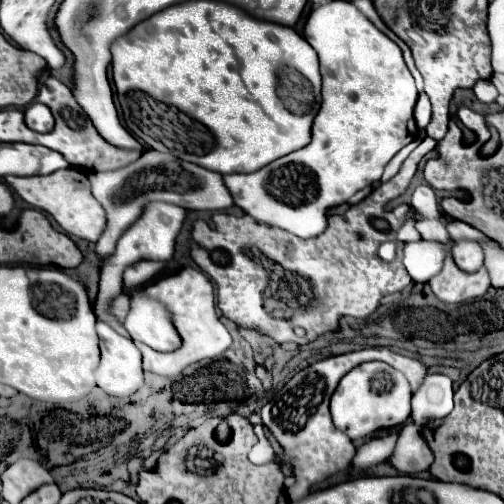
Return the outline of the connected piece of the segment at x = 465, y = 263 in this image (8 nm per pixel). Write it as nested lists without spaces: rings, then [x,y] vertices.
[[[456,240],[452,246],[452,258],[460,270],[474,272],[482,266],[484,252],[476,240]]]

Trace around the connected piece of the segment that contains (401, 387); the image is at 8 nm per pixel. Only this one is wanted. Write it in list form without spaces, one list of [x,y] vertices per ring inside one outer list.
[[[366,362],[352,368],[338,384],[332,394],[330,410],[332,420],[338,430],[350,436],[350,440],[366,438],[376,430],[394,428],[408,420],[410,416],[410,384],[406,376],[386,362]]]

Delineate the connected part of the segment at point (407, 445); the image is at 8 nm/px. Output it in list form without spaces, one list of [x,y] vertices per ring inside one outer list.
[[[412,422],[404,424],[404,430],[400,430],[396,448],[394,448],[392,456],[390,456],[390,464],[402,474],[410,474],[410,472],[404,472],[404,470],[418,464],[418,466],[422,466],[420,472],[424,472],[424,470],[430,468],[432,460],[434,460],[432,450],[428,448],[426,440],[422,438],[420,428],[416,424],[412,424]]]

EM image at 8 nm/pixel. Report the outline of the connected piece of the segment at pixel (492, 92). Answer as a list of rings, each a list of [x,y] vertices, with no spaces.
[[[480,80],[480,82],[476,82],[472,90],[474,90],[474,94],[478,96],[478,100],[484,102],[484,104],[494,102],[496,96],[498,96],[498,90],[494,88],[494,84],[492,84],[490,80]]]

